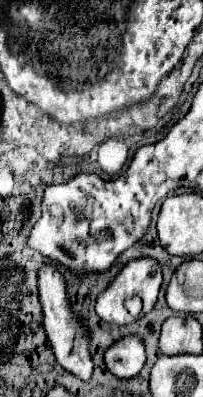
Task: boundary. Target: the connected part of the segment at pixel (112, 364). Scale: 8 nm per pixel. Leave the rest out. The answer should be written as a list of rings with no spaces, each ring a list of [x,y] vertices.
[[[126,334],[106,350],[104,360],[108,370],[118,378],[132,378],[146,362],[144,340],[138,334]]]

